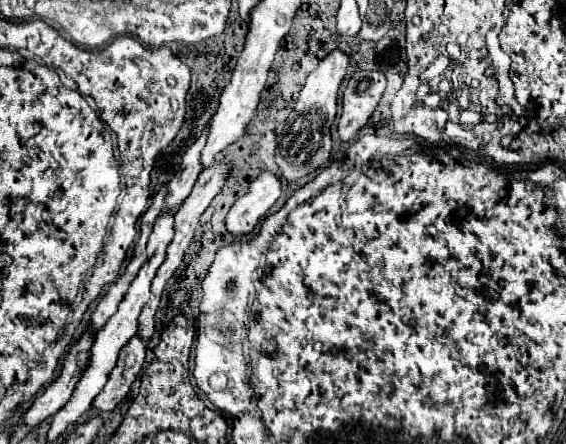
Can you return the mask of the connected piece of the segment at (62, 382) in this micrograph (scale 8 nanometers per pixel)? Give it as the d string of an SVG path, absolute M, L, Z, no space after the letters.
M89 326L85 330L85 334L67 352L57 380L53 380L45 388L45 392L33 400L31 408L23 414L25 426L39 426L43 420L51 418L57 410L61 410L69 402L69 398L85 370L85 364L79 364L79 354L83 352L83 356L87 356L87 364L89 364L89 350L93 346L93 340L95 340L95 334L93 334L93 328Z

